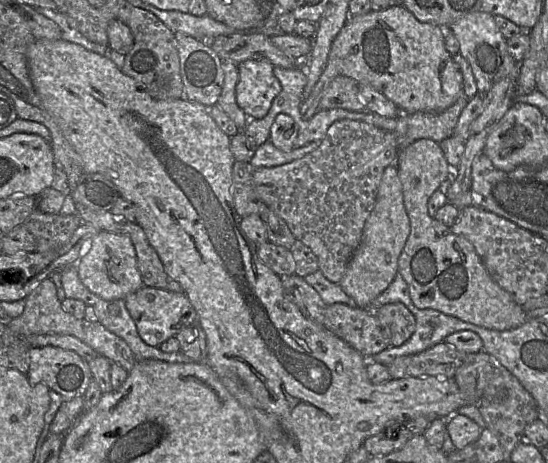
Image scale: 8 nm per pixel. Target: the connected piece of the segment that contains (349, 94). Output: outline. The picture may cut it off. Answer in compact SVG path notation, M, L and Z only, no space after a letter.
M337 76L323 91L317 112L328 109L346 109L354 112L371 112L365 105L365 100L360 96L359 84L352 78Z

